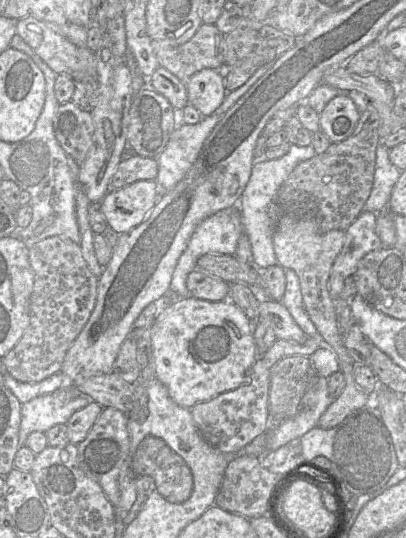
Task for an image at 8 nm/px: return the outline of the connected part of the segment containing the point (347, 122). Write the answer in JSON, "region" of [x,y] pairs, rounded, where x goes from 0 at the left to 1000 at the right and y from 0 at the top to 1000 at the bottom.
{"region":[[[837,173],[788,210],[788,242],[815,266],[840,264],[867,251],[887,212],[857,177]]]}

